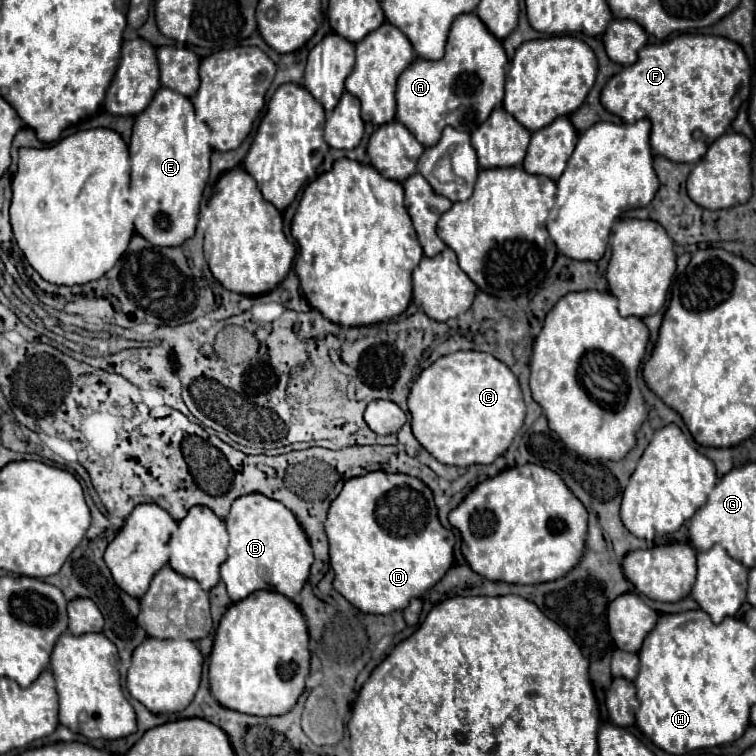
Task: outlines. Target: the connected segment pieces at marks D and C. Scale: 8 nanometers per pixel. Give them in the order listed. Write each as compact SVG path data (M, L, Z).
M370 472L370 476L348 480L334 504L330 504L324 530L330 542L330 564L336 574L336 592L366 614L390 614L394 610L404 610L412 598L420 598L428 588L440 582L454 562L454 544L448 530L436 518L432 492L418 478L406 474Z
M454 352L438 358L414 382L408 410L412 414L412 432L416 440L428 450L430 456L448 466L492 464L508 450L516 432L522 428L526 414L522 390L512 370L492 354L484 352Z

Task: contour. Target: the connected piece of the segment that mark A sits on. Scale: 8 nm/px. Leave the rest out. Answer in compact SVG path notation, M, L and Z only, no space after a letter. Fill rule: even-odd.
M476 14L458 16L452 24L444 58L434 62L416 58L416 62L402 72L398 80L398 90L396 90L396 102L398 102L396 120L402 122L410 132L414 132L418 142L426 148L438 144L444 126L452 126L456 130L472 134L480 124L488 120L490 112L502 104L506 64L508 64L508 58L502 48L502 42L494 40L494 36L486 32L486 26L482 24L482 20L478 20Z

